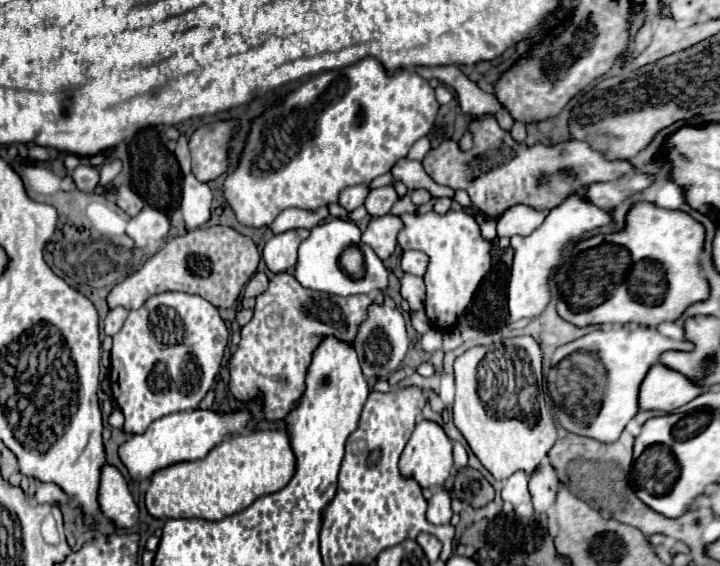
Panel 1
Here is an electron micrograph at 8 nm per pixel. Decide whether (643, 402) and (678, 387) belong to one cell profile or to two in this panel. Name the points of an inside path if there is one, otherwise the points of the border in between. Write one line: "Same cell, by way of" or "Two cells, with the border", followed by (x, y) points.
Same cell, by way of (661, 399)

